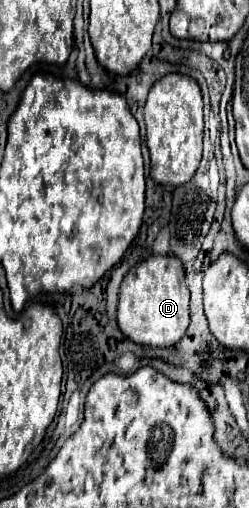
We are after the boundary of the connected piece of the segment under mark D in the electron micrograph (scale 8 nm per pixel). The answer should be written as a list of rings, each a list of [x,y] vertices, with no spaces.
[[[151,255],[125,275],[119,291],[117,323],[139,345],[171,347],[181,341],[189,327],[189,289],[183,263],[175,255]]]

